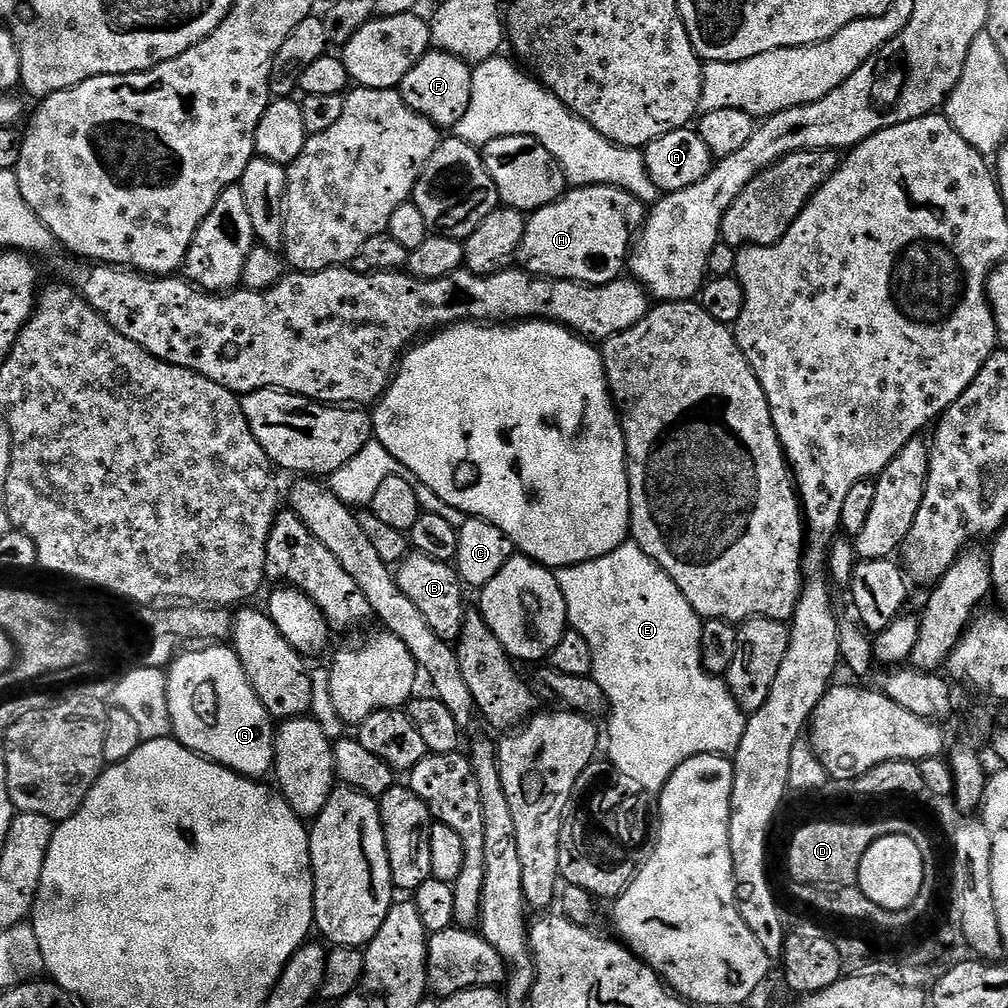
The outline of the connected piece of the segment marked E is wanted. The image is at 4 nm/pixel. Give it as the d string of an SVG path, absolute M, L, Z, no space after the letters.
M625 542L619 544L613 552L606 554L602 558L591 560L585 564L575 564L569 568L559 569L556 572L556 581L562 590L562 598L566 602L571 631L582 634L582 638L586 638L586 646L590 646L591 677L602 690L610 712L612 708L612 721L608 724L608 756L612 759L609 760L611 767L617 768L626 778L634 778L634 782L638 786L645 788L649 793L656 794L663 789L664 783L672 777L674 770L682 762L707 752L717 754L735 753L736 747L742 742L746 714L740 709L738 702L734 702L727 683L721 677L711 676L702 666L702 630L704 629L702 618L692 609L690 602L686 602L682 590L678 590L678 586L674 586L672 579L636 543Z

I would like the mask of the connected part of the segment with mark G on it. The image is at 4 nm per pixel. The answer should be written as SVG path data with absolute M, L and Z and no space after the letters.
M204 646L201 652L188 652L171 661L167 669L168 709L172 719L175 739L185 744L191 752L205 756L208 760L238 772L249 778L264 778L273 771L276 762L274 743L274 720L269 716L264 704L256 697L256 692L240 665L235 651L228 646Z

